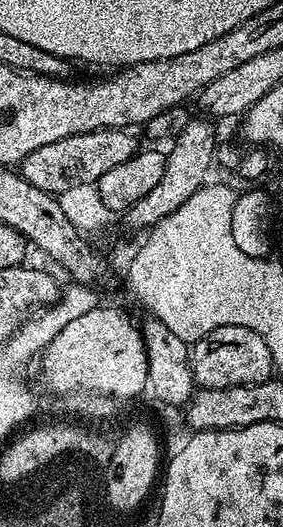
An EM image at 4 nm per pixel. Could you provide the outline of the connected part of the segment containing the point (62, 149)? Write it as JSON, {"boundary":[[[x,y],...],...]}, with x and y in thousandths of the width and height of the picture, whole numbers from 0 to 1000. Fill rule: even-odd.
{"boundary":[[[498,237],[456,243],[378,243],[371,247],[304,249],[251,260],[187,268],[124,283],[67,313],[81,340],[102,343],[148,364],[205,370],[276,351],[332,351],[357,334],[410,313],[442,309],[495,285],[505,264]]]}

